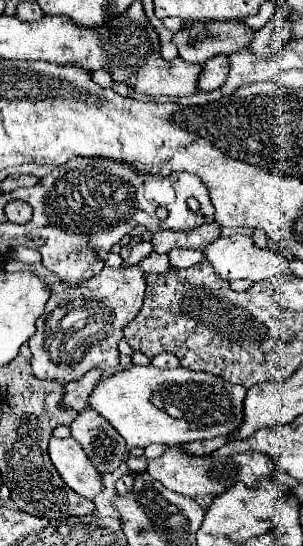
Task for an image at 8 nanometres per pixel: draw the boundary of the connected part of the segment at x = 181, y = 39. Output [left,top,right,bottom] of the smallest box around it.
[172,19,254,65]

